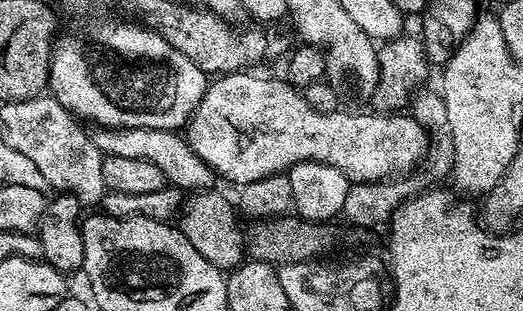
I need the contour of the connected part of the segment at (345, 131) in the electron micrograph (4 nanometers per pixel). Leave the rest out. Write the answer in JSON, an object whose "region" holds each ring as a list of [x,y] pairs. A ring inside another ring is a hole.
{"region":[[[252,71],[226,73],[217,76],[208,86],[196,112],[186,126],[186,140],[192,150],[212,169],[213,174],[233,181],[236,187],[266,179],[275,173],[284,173],[304,161],[317,161],[338,167],[349,182],[383,181],[415,170],[428,149],[430,133],[410,115],[370,113],[322,113],[306,103],[303,92],[293,88],[287,80],[275,81],[272,77],[255,77]]]}

